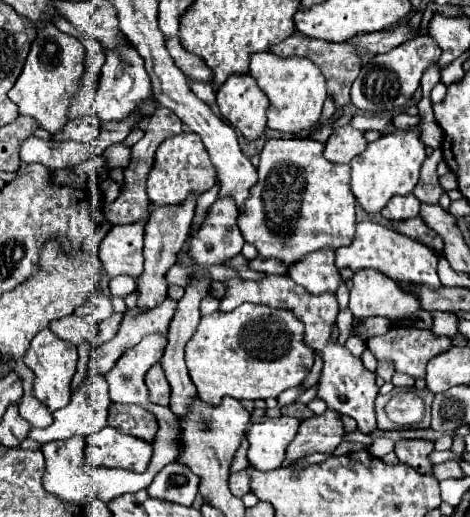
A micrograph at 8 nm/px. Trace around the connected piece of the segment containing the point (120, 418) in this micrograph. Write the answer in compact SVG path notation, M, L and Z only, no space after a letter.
M111 404L109 426L135 438L143 438L145 442L153 442L159 430L155 414L151 414L149 410L141 410L141 406L121 406L121 404Z

